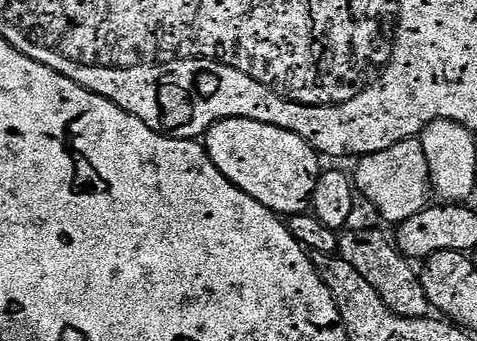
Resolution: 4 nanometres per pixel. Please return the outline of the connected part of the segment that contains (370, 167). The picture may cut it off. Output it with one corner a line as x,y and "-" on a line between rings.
418,137
396,143
396,147
388,147
388,151
376,151
357,158
356,165
358,170
353,170
352,180
357,192
378,208
383,222
391,221
391,226
397,227
428,205
426,196
429,198
432,193
428,159
424,159
424,147

